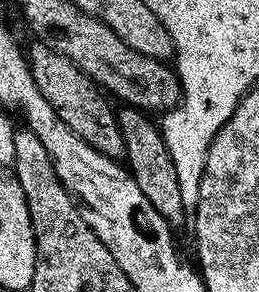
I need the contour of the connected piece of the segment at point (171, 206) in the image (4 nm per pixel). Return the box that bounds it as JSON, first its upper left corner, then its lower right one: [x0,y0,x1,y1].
[116,106,187,228]

